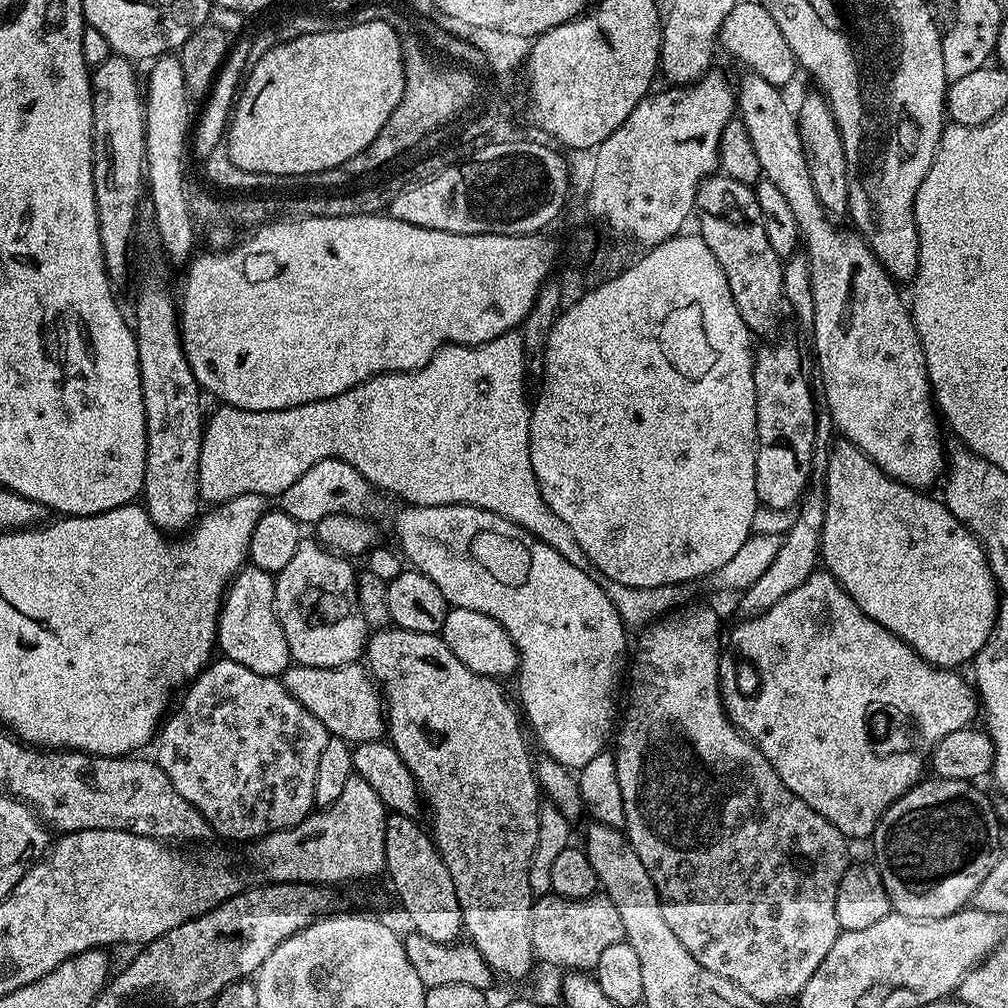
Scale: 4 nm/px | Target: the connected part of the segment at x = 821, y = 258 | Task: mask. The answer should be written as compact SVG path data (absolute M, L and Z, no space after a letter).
M745 71L740 88L735 89L738 118L750 130L750 142L758 153L758 166L763 179L774 182L786 197L794 222L798 222L803 255L808 257L810 286L814 294L814 330L810 341L816 347L818 374L824 383L823 407L832 416L835 431L854 442L890 478L917 490L928 490L946 472L946 447L940 437L942 420L932 399L928 381L928 367L912 321L909 305L896 293L897 281L893 280L878 258L870 250L860 233L851 227L839 228L837 221L818 202L814 182L808 173L800 131L796 125L796 112L784 101L779 87L771 85L753 71Z

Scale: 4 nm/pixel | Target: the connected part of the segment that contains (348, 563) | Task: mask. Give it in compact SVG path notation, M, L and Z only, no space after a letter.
M312 538L301 539L294 558L282 571L275 573L276 617L286 634L288 649L293 661L311 668L337 668L357 663L365 655L370 629L358 610L356 593L357 569L352 569L353 561L328 551L323 544Z

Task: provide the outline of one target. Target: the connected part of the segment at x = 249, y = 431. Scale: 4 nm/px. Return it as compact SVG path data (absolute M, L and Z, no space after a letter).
M513 330L494 338L485 344L450 344L447 343L440 348L434 358L426 366L417 368L414 372L385 372L383 376L371 376L370 379L359 384L356 388L346 390L329 400L310 402L302 406L294 406L286 410L274 410L273 412L255 412L254 410L242 410L241 408L229 408L227 406L217 407L213 416L207 417L204 426L204 437L198 454L198 490L201 501L209 505L224 504L234 496L262 496L265 498L279 497L286 490L286 486L294 486L314 462L322 462L327 456L339 456L341 460L354 466L362 473L368 481L377 489L384 492L393 492L396 496L404 499L403 503L408 506L450 506L451 504L465 504L482 510L498 512L502 518L522 526L530 534L534 534L542 542L546 542L566 562L574 562L574 566L588 568L589 563L582 546L578 546L578 538L574 538L570 526L558 518L546 506L542 498L542 490L538 486L538 478L530 466L530 418L532 410L530 407L530 396L524 393L524 371L528 368L528 360L524 357L524 340L519 331Z

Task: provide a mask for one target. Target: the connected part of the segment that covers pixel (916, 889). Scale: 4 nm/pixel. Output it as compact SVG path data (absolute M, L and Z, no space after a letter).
M924 778L882 814L870 845L876 851L874 863L880 869L893 912L906 914L906 918L946 918L969 907L978 886L982 886L982 878L994 870L1002 855L1000 824L987 794L976 787L966 780Z

